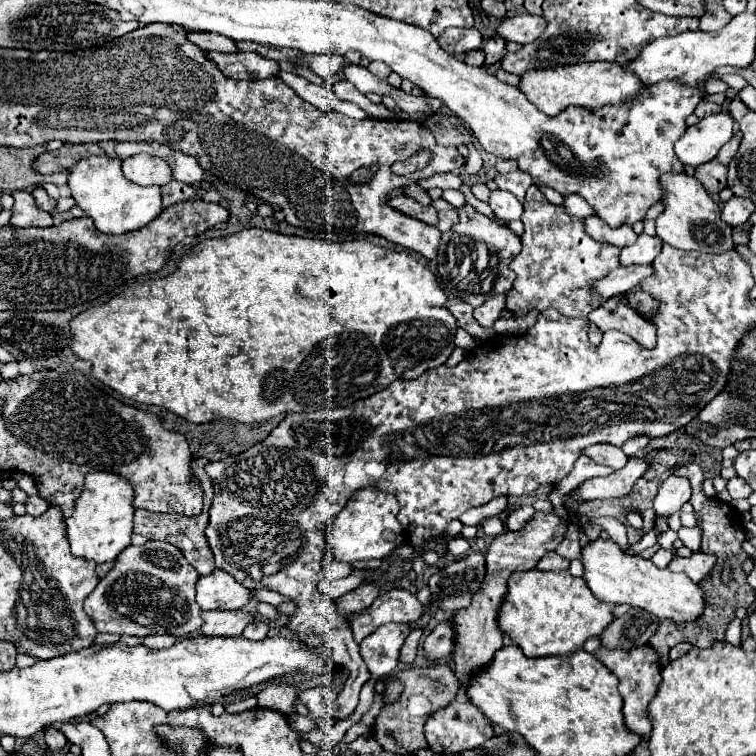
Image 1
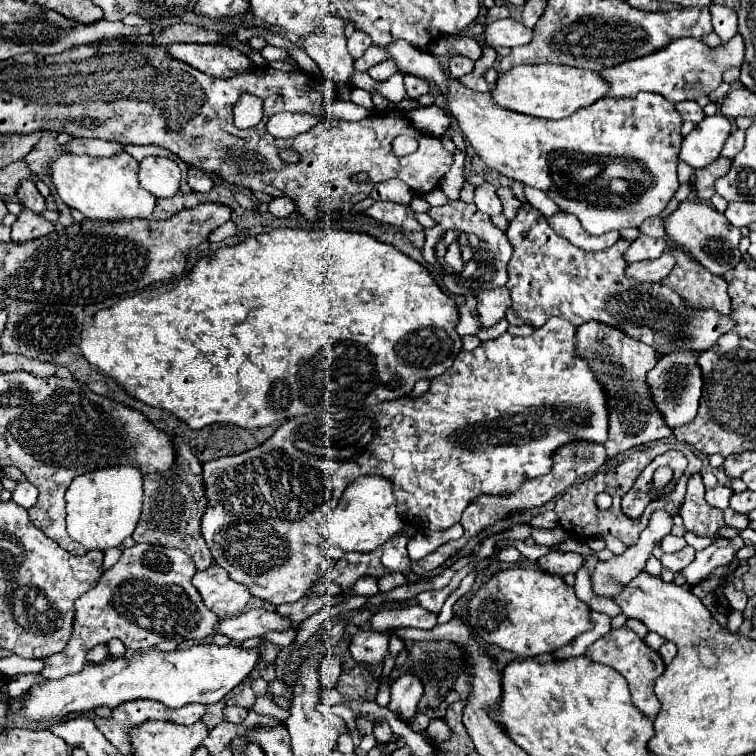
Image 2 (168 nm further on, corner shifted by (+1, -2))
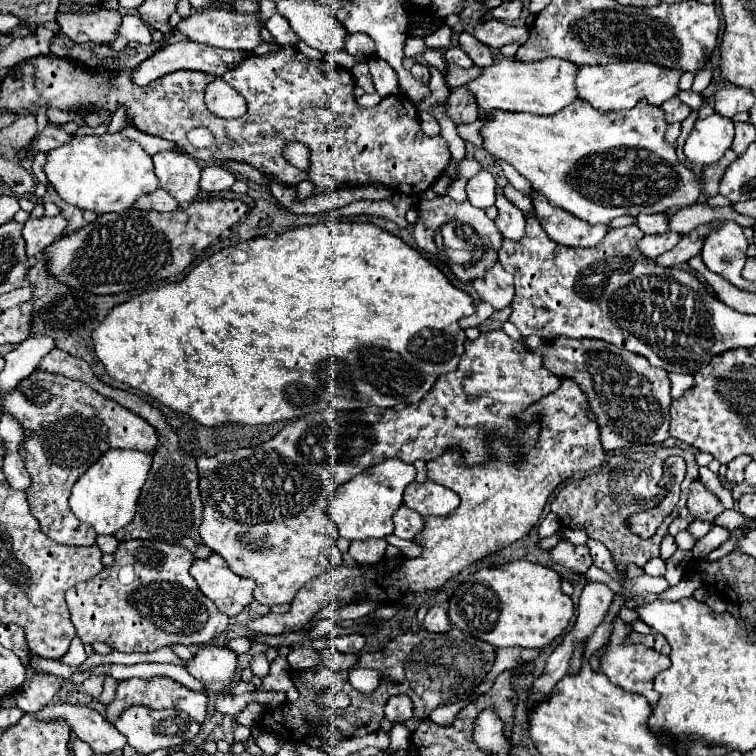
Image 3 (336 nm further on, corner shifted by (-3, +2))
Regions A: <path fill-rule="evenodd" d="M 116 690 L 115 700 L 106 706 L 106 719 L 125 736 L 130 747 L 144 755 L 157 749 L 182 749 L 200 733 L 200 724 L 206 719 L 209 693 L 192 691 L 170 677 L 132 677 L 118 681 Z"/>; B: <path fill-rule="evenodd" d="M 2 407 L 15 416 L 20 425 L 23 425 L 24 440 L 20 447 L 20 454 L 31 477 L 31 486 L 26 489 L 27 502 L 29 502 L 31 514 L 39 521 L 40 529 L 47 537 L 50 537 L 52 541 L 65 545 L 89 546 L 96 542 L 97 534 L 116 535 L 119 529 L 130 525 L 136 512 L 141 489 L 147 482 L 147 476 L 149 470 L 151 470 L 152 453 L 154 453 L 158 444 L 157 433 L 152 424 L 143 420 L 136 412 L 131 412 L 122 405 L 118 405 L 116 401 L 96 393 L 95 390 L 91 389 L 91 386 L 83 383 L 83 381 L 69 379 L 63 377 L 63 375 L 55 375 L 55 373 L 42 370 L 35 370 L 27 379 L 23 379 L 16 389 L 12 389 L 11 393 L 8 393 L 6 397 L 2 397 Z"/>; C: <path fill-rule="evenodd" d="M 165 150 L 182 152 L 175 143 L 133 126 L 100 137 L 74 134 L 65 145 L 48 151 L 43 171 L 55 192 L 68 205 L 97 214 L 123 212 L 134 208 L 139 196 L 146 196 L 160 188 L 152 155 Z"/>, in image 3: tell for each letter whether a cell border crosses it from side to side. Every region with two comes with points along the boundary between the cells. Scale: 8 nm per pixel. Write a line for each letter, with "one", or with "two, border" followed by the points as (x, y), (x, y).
A: two, border (111, 721), (127, 706), (143, 704), (156, 709), (183, 710), (200, 723)
B: two, border (151, 454), (134, 448), (110, 448), (71, 487), (67, 501), (72, 513), (97, 533)
C: two, border (119, 132), (135, 140), (151, 156)

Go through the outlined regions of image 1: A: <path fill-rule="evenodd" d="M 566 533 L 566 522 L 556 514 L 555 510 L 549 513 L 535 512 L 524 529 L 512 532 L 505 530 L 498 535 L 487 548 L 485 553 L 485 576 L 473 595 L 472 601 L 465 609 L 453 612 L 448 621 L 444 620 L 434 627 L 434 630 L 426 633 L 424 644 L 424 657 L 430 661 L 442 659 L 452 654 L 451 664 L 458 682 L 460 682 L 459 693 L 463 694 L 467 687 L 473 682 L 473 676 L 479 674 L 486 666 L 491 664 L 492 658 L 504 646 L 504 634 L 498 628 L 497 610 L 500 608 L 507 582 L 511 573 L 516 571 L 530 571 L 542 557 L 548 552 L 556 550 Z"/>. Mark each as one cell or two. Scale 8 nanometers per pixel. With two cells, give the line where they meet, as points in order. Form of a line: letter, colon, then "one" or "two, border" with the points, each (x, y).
A: two, border (449, 620), (452, 627), (452, 653)

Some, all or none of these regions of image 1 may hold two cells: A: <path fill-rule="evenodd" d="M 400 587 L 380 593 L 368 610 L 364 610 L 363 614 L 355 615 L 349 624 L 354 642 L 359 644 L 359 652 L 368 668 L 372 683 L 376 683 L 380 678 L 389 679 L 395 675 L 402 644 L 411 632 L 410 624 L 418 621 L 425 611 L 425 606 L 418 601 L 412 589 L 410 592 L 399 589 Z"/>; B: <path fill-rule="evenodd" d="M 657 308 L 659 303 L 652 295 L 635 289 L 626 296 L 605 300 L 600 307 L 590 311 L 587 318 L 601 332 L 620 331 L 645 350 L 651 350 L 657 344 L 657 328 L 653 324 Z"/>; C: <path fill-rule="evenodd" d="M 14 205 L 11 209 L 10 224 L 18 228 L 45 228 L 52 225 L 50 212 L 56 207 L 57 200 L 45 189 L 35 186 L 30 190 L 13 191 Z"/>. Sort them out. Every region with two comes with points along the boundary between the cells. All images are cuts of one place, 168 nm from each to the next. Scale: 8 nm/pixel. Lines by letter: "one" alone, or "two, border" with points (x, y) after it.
A: two, border (409, 624), (405, 622), (387, 622), (378, 626), (359, 644)
B: two, border (626, 296), (626, 303), (652, 322)
C: two, border (30, 190), (35, 204), (49, 213)

